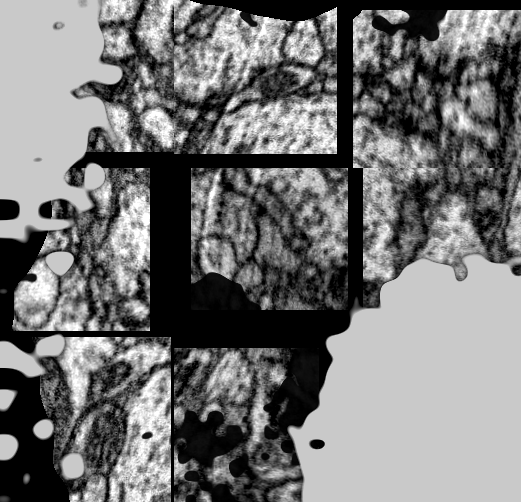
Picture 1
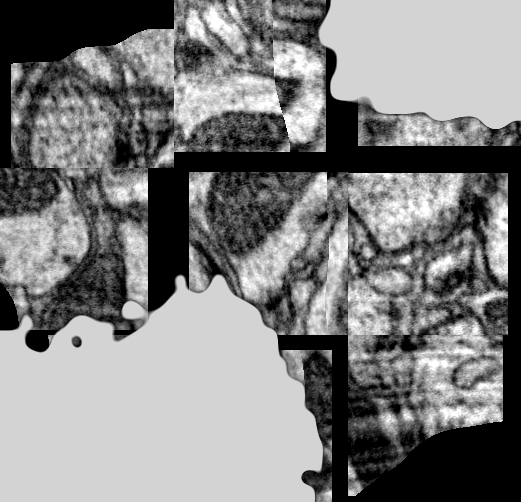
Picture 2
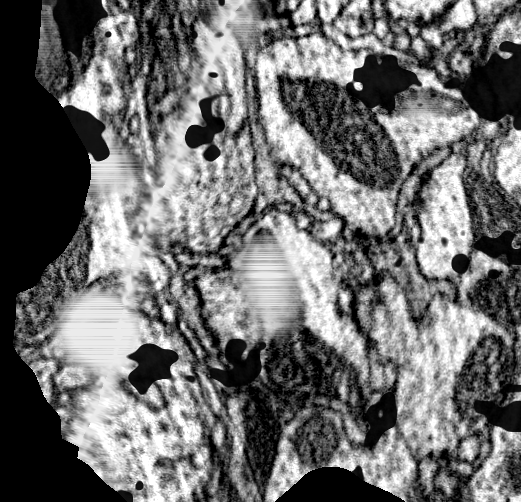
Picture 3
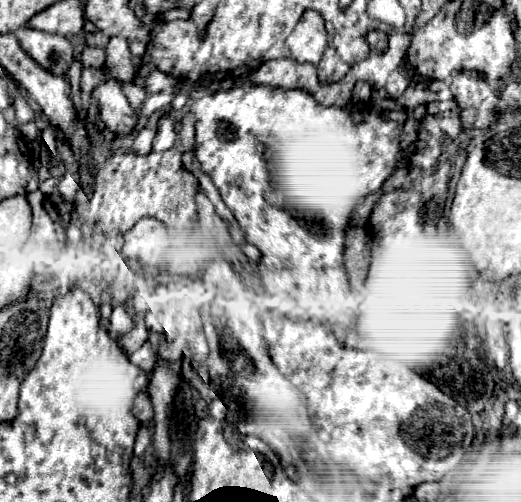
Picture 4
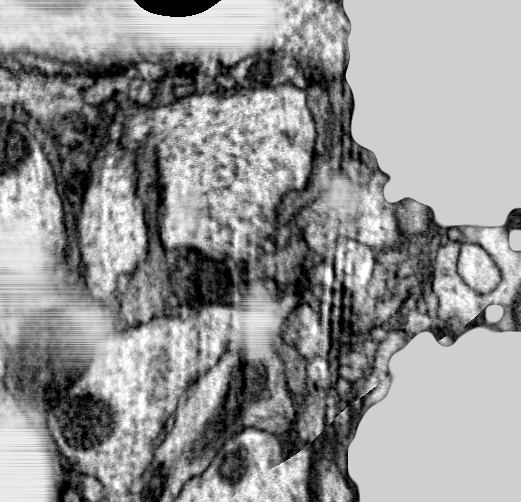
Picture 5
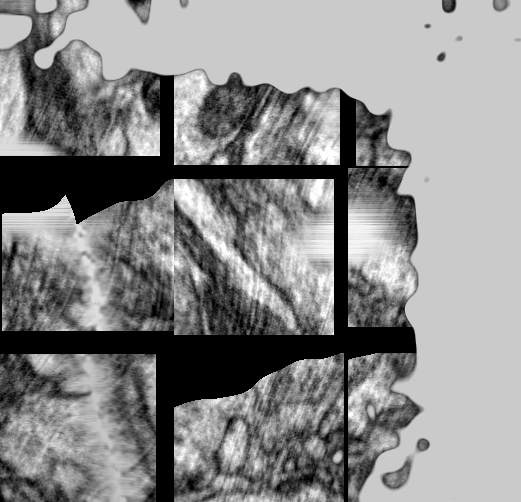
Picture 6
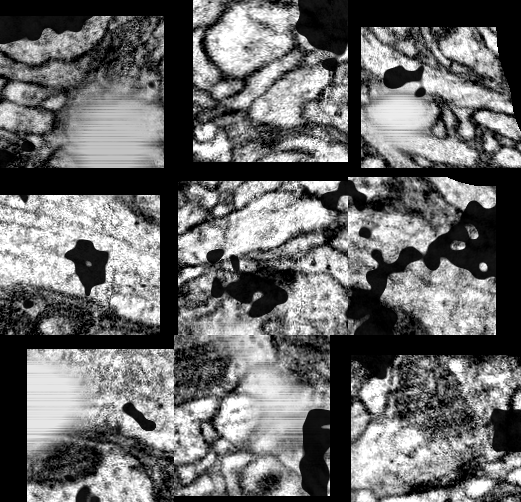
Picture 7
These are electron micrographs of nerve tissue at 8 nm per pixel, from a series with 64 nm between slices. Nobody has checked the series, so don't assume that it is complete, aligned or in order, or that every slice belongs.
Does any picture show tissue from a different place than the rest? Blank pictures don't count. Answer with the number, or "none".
7

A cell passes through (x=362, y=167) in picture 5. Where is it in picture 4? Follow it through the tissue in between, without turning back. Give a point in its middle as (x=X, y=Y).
(x=163, y=141)

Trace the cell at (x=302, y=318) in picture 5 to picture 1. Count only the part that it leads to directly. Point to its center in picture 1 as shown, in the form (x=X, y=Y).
(x=230, y=380)

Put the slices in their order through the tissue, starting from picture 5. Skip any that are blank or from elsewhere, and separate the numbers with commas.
5, 1, 4, 6, 3, 2

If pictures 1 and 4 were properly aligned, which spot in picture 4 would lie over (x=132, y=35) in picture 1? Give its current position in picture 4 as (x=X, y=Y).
(x=79, y=11)

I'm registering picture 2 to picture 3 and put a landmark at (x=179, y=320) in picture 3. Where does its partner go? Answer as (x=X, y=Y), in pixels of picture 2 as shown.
(x=417, y=326)

